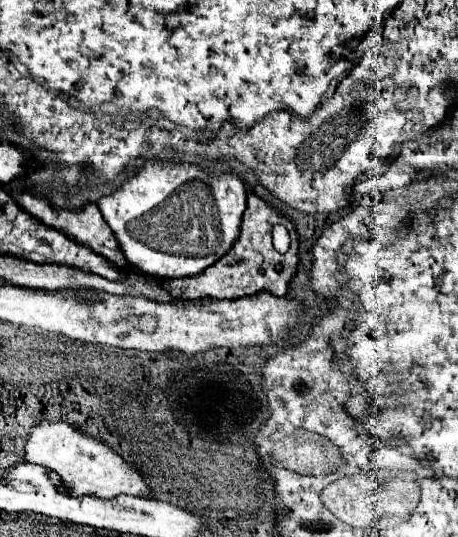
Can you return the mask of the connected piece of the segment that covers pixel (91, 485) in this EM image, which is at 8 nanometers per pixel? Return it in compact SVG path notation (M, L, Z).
M40 422L30 430L26 440L26 460L32 464L42 464L64 480L66 490L70 494L96 494L100 498L114 498L116 494L132 494L150 498L148 486L144 486L144 478L136 472L134 466L128 466L124 458L120 458L114 450L108 450L102 442L88 438L72 428L72 424L60 422Z

